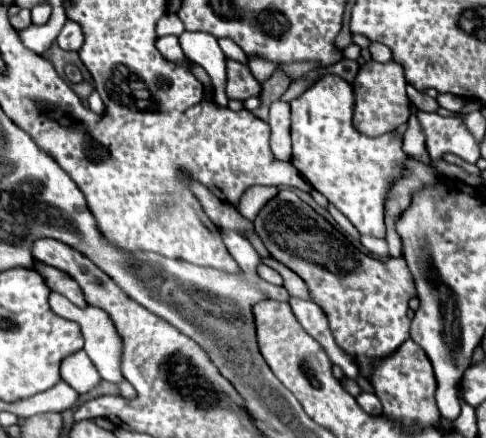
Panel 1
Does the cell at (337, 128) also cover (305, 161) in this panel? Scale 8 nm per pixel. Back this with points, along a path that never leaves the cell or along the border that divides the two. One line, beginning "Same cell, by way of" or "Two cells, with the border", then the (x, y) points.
Same cell, by way of (324, 149)

